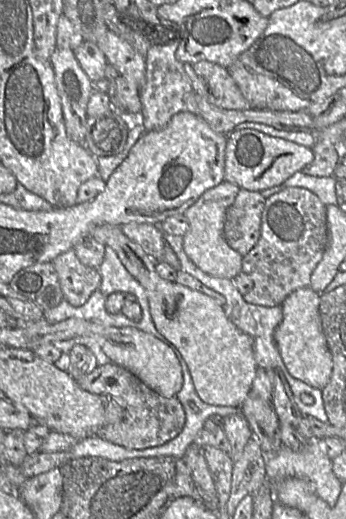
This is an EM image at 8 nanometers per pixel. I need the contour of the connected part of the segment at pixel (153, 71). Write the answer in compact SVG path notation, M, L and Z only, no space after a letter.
M170 31L168 35L176 35L178 39L172 42L170 39L164 43L152 43L145 55L145 82L139 88L142 103L139 123L145 132L164 128L179 112L191 112L202 117L198 113L196 93L186 73L186 64L175 56L179 44L179 34Z

